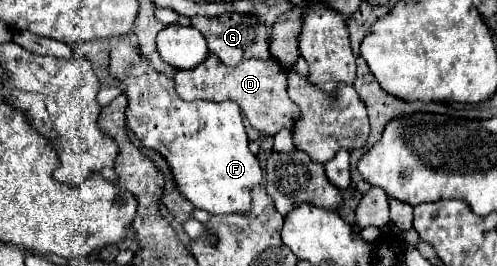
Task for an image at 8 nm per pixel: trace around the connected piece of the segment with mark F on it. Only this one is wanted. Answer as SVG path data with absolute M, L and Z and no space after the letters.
M130 37L114 39L110 45L110 73L120 79L128 97L128 127L142 145L160 151L172 167L182 195L194 207L212 215L248 213L252 207L252 187L262 185L262 169L248 149L248 135L240 107L234 101L184 101L176 95L170 77L154 71L136 53Z

